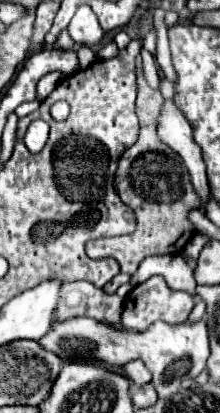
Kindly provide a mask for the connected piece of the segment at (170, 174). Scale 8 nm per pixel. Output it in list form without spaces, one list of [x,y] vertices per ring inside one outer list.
[[[136,59],[138,71],[138,99],[136,113],[140,119],[140,137],[138,141],[124,151],[118,169],[116,169],[116,191],[120,199],[134,211],[136,215],[136,231],[124,237],[112,239],[96,239],[86,245],[86,253],[92,259],[114,257],[122,271],[132,275],[138,265],[150,255],[174,255],[182,253],[184,245],[196,233],[194,225],[188,219],[188,213],[198,207],[198,195],[194,193],[194,185],[190,185],[190,173],[184,161],[174,153],[166,143],[160,141],[156,133],[158,113],[162,109],[162,93],[152,89],[142,75],[142,59]]]

